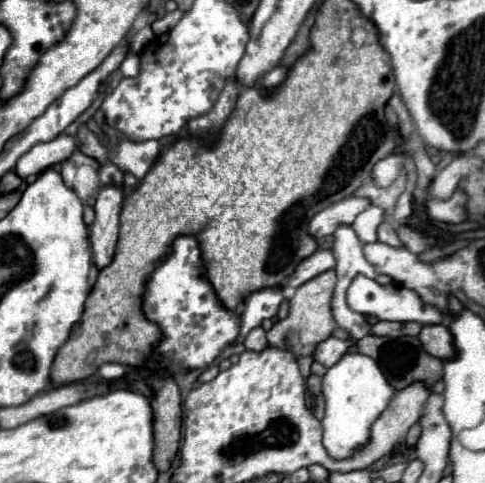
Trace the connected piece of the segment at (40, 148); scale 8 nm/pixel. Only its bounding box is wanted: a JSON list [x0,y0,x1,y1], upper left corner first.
[16,134,78,178]

